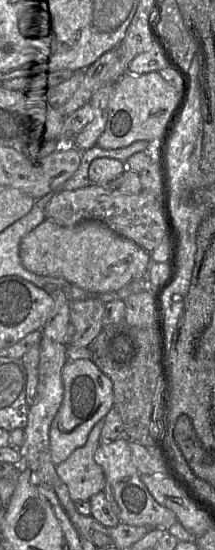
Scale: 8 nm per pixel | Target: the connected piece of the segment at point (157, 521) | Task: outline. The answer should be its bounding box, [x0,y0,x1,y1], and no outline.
[94,437,178,530]

